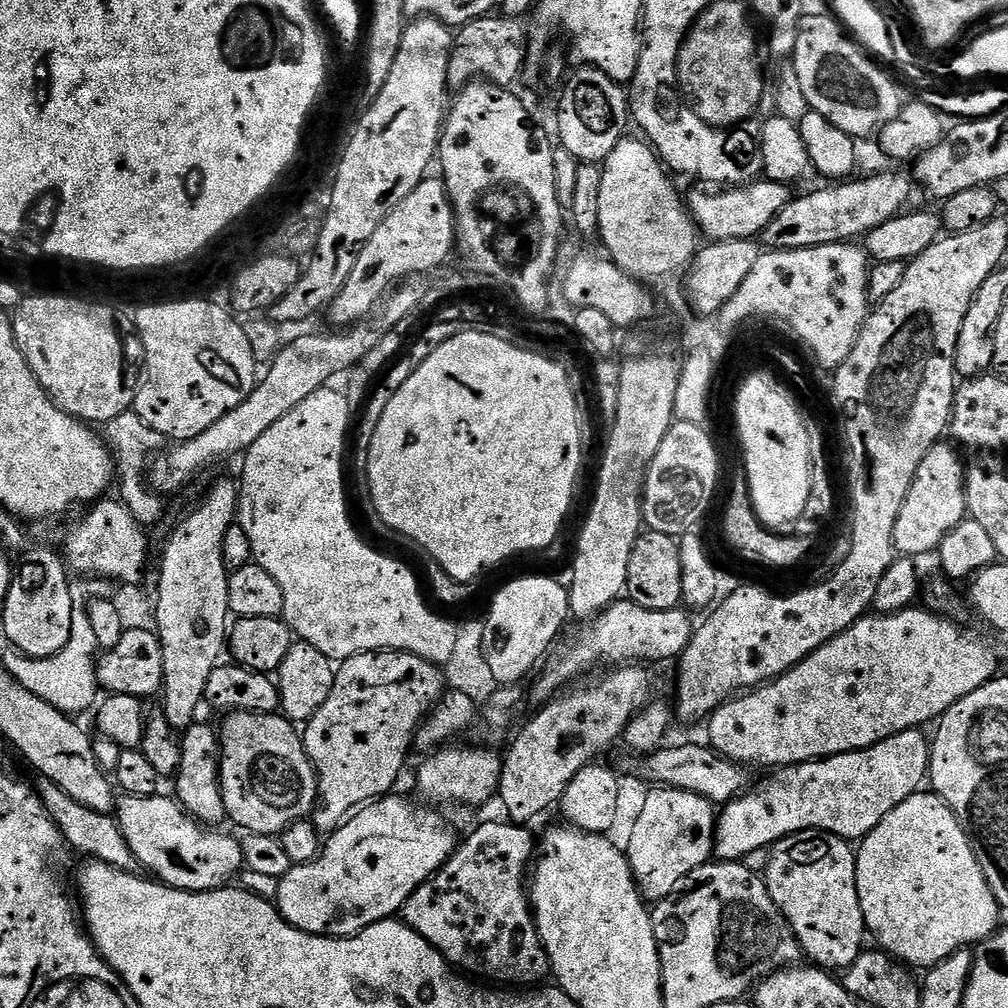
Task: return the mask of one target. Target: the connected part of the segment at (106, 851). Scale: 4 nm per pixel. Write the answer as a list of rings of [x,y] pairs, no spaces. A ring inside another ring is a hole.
[[[41,779],[38,784],[40,800],[44,809],[48,811],[48,817],[58,826],[58,830],[73,853],[81,852],[84,858],[100,860],[104,864],[114,866],[123,872],[136,872],[138,865],[130,846],[126,846],[126,838],[122,838],[120,827],[115,815],[90,810],[90,806],[82,806],[82,802],[74,802],[70,794],[66,794],[54,782]]]

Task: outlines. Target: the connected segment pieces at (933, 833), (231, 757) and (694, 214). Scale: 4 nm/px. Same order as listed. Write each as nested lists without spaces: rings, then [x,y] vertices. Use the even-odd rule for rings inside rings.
[[[921,790],[916,795],[906,798],[906,802],[894,806],[894,810],[890,810],[890,814],[886,814],[886,818],[882,818],[882,822],[878,822],[878,826],[874,826],[874,830],[869,836],[865,836],[863,840],[859,841],[856,853],[856,881],[858,882],[858,902],[862,906],[862,914],[864,915],[864,927],[870,933],[871,939],[873,936],[880,943],[877,945],[889,956],[913,969],[927,970],[938,962],[950,958],[955,952],[967,949],[969,946],[979,945],[993,935],[1002,924],[1000,921],[1000,915],[1002,915],[1000,903],[997,902],[996,896],[990,890],[990,886],[982,874],[980,864],[977,862],[972,849],[972,841],[964,833],[964,828],[952,809],[939,796],[928,790]]]
[[[229,712],[223,717],[224,725],[219,725],[218,739],[220,742],[220,789],[222,790],[222,798],[224,805],[228,811],[227,819],[233,820],[244,832],[257,832],[258,834],[266,834],[267,836],[279,837],[281,832],[285,832],[296,820],[305,819],[315,809],[318,803],[318,789],[316,786],[316,767],[312,765],[308,759],[306,750],[304,749],[304,741],[301,733],[298,731],[297,725],[291,720],[285,720],[280,714],[261,714],[258,712]]]
[[[767,178],[751,184],[732,186],[727,190],[696,192],[690,200],[690,215],[697,229],[714,240],[751,240],[763,233],[765,226],[783,210],[790,199],[790,188]],[[716,192],[716,193],[712,193]]]

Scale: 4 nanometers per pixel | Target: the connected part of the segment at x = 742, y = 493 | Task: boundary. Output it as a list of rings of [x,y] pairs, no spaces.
[[[739,474],[740,476],[736,476],[732,480],[732,489],[728,492],[728,501],[724,504],[724,521],[721,522],[720,528],[724,531],[724,540],[726,543],[729,544],[730,547],[733,548],[734,551],[737,552],[738,555],[741,556],[742,559],[745,560],[748,564],[757,564],[760,568],[796,568],[799,566],[800,563],[803,562],[804,559],[808,556],[808,544],[806,541],[803,540],[800,536],[784,536],[788,534],[781,534],[779,531],[773,530],[768,527],[768,525],[761,522],[758,518],[758,514],[754,510],[754,502],[752,501],[752,495],[750,494],[750,490],[748,489],[748,478],[747,475]]]

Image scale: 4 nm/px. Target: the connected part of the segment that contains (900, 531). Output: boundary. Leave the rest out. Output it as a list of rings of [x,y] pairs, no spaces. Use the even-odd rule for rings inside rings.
[[[947,443],[935,444],[926,458],[922,458],[922,466],[918,466],[910,494],[894,522],[894,542],[901,557],[921,558],[927,552],[935,553],[946,536],[968,516],[964,493],[966,464],[961,453]]]

